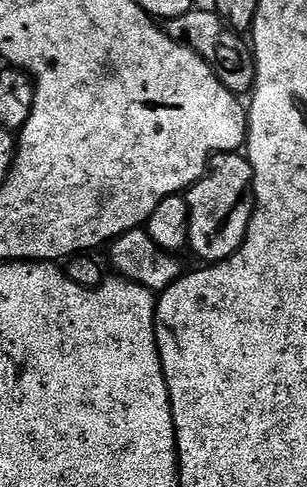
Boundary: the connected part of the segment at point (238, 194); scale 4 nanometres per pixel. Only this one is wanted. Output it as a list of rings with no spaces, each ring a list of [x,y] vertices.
[[[231,152],[213,155],[202,179],[185,191],[190,213],[188,246],[191,251],[194,249],[196,257],[203,258],[203,263],[222,262],[241,248],[250,227],[250,218],[254,215],[253,184],[254,173],[245,153]]]

